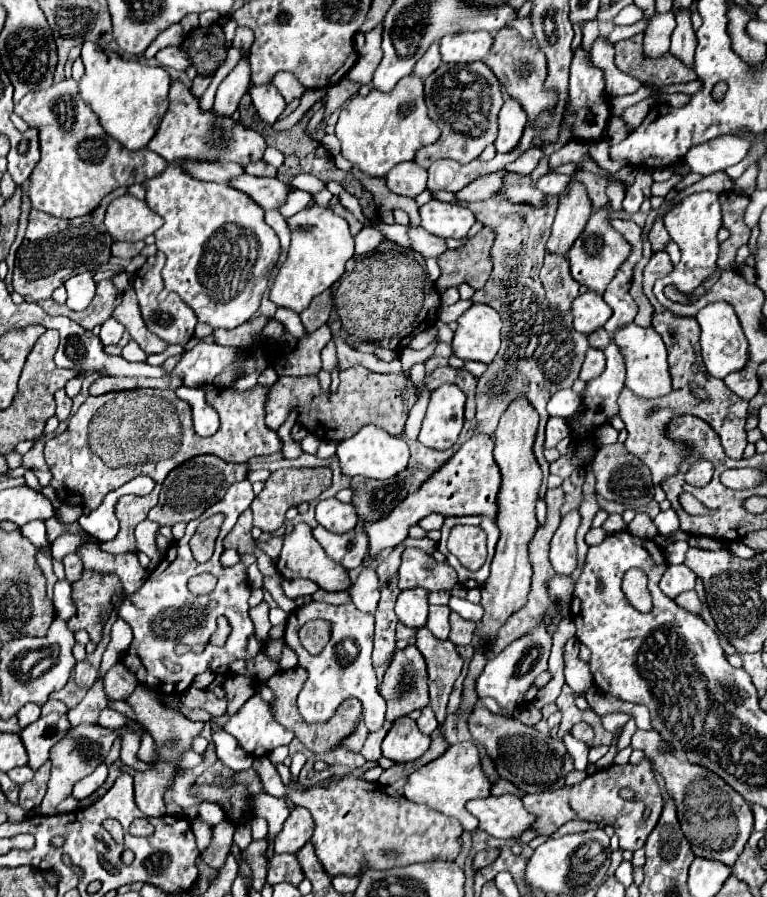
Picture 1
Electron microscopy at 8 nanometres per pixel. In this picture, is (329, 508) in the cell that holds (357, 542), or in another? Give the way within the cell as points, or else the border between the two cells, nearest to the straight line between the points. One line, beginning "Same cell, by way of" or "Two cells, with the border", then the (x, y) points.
Two cells, with the border (319, 524), (322, 527), (328, 529), (328, 531), (332, 531), (332, 533), (339, 534), (357, 528)

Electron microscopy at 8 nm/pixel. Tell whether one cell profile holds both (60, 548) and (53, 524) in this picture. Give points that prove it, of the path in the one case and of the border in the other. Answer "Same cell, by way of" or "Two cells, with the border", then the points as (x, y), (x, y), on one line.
Two cells, with the border (51, 543), (59, 536), (65, 533)

